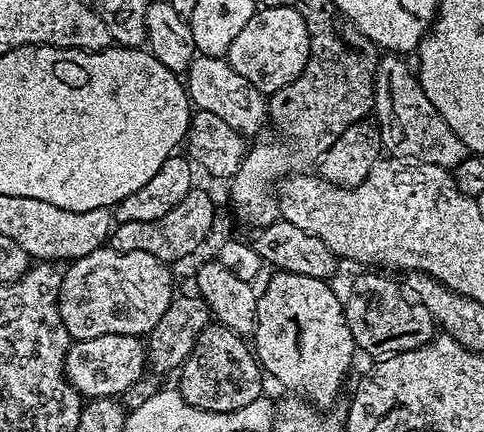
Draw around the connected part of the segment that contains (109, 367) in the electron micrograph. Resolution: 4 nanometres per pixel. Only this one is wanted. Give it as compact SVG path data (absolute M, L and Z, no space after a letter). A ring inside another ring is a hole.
M101 335L97 339L77 341L63 364L67 381L84 399L93 397L118 398L120 394L144 377L147 364L147 347L133 335Z

